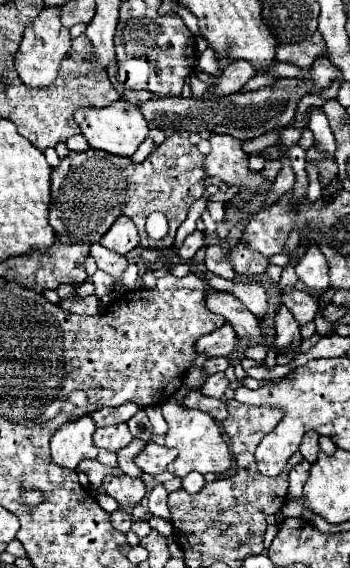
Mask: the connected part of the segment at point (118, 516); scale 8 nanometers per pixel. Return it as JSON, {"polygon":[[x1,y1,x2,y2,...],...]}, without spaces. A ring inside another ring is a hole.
{"polygon":[[115,510,115,512,111,512,111,524,119,530,119,532,123,532,127,534,129,532,129,526,131,526,131,516,125,512,125,510]]}

